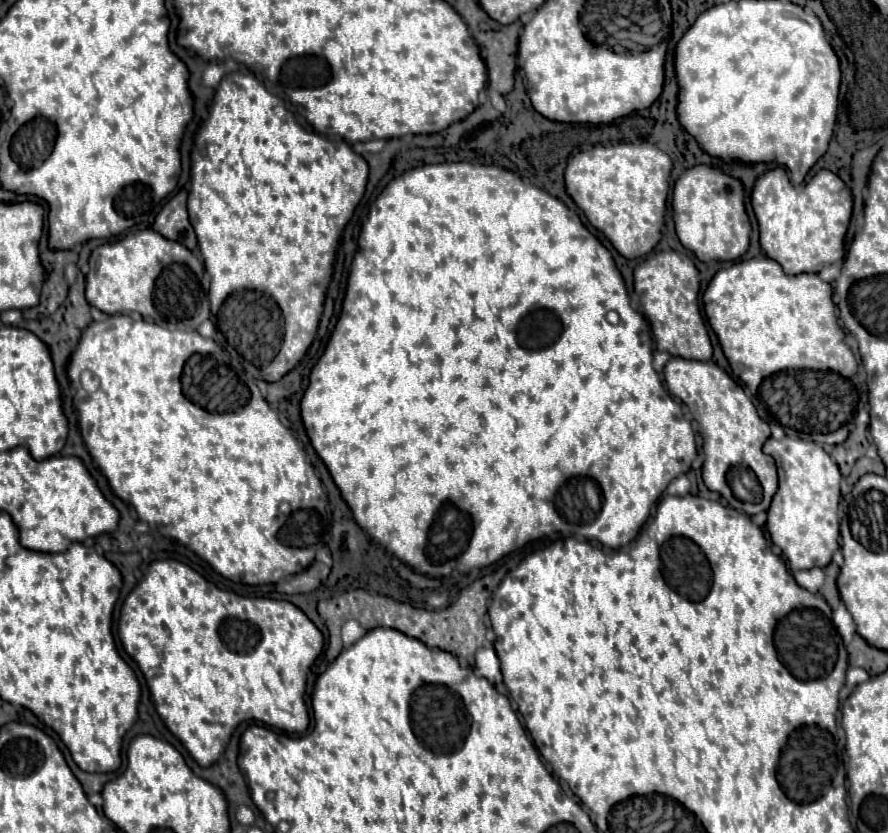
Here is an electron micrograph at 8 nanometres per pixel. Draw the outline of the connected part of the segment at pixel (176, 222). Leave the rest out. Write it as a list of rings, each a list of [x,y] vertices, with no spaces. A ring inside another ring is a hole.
[[[180,190],[176,196],[172,196],[160,214],[154,220],[152,226],[156,232],[160,232],[164,238],[180,242],[188,250],[196,250],[196,234],[188,222],[188,212],[186,212],[186,192]]]

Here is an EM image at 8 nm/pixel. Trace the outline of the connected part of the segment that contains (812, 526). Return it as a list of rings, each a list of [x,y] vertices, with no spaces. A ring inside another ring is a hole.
[[[775,420],[769,422],[771,435],[764,444],[764,454],[774,456],[776,466],[778,466],[778,492],[772,498],[772,504],[768,508],[768,520],[766,520],[766,530],[770,534],[770,540],[774,546],[782,550],[790,564],[790,572],[796,570],[806,570],[814,566],[828,566],[832,560],[832,554],[838,550],[838,500],[840,500],[840,480],[842,474],[838,470],[838,464],[818,446],[816,442],[806,442],[798,438],[788,438],[784,428]]]

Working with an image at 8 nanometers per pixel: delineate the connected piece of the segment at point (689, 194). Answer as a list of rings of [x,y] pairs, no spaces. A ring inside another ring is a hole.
[[[694,166],[674,182],[672,210],[680,244],[694,252],[698,260],[730,262],[748,250],[752,226],[744,208],[744,190],[738,180],[710,166]]]

